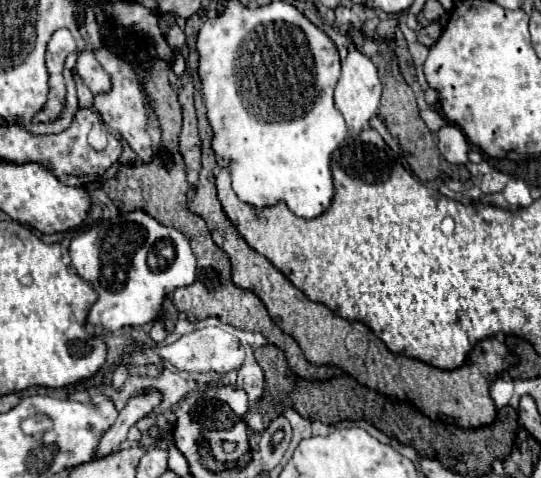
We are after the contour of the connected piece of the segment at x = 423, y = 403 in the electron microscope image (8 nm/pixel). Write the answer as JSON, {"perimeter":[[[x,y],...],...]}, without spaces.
{"perimeter":[[[188,19],[186,25],[186,43],[190,47],[190,57],[188,57],[188,71],[194,79],[194,103],[196,103],[196,113],[198,113],[198,131],[200,131],[200,141],[202,141],[202,169],[200,169],[200,179],[194,187],[188,189],[188,209],[196,215],[200,215],[210,233],[214,243],[224,249],[230,257],[232,263],[232,283],[236,287],[254,291],[262,303],[266,305],[270,317],[274,323],[288,335],[292,335],[306,359],[312,365],[336,365],[348,375],[352,375],[360,385],[372,387],[374,391],[380,391],[388,397],[398,397],[400,401],[416,403],[424,415],[430,419],[444,417],[446,421],[464,427],[464,429],[474,429],[482,425],[490,425],[496,419],[496,407],[494,401],[490,399],[488,387],[492,381],[498,379],[500,373],[504,373],[512,365],[510,351],[504,343],[498,343],[494,337],[482,339],[474,345],[470,351],[468,359],[464,365],[452,371],[442,371],[438,367],[432,367],[424,361],[410,359],[404,355],[396,355],[388,351],[388,347],[362,323],[358,321],[346,321],[334,315],[328,307],[322,303],[310,301],[300,289],[296,289],[264,255],[256,253],[234,229],[234,225],[228,221],[228,217],[222,211],[222,205],[216,197],[216,187],[214,187],[214,167],[216,167],[216,157],[210,147],[210,137],[212,129],[206,119],[206,103],[202,97],[202,85],[198,79],[198,51],[196,51],[196,35],[200,31],[200,19]]]}

